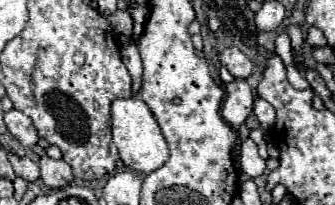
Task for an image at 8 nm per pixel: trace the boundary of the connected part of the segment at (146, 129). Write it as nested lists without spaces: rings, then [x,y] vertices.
[[[135,96],[115,100],[111,106],[111,130],[113,130],[113,142],[119,150],[119,156],[123,164],[135,172],[149,174],[157,168],[161,168],[169,158],[169,148],[165,144],[165,138],[161,134],[161,128],[147,108],[147,104]]]

